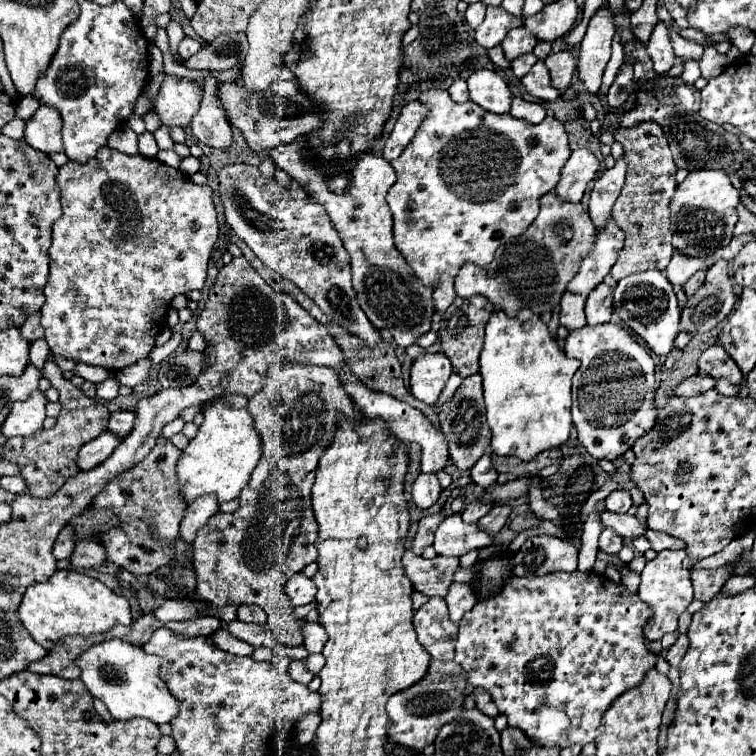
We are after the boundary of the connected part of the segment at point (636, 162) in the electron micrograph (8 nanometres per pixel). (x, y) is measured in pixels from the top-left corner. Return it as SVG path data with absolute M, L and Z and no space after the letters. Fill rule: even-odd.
M642 121L630 129L616 129L614 139L622 143L624 155L628 159L626 183L612 209L616 225L626 233L624 247L610 271L610 275L618 281L638 271L662 271L670 263L674 253L670 233L670 199L676 189L676 165L668 149L668 139L656 121Z

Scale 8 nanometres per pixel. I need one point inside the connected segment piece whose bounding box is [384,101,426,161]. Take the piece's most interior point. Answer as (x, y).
(408, 121)

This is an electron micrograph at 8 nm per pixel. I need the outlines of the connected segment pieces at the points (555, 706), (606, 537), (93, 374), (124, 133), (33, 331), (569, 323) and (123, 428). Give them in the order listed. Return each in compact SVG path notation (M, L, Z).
M550 573L546 577L510 577L500 593L496 593L490 599L480 599L464 617L460 619L460 631L456 639L456 661L464 669L464 677L472 687L482 687L492 695L492 701L496 703L498 711L508 717L510 727L520 727L534 743L538 745L556 745L556 747L570 747L574 743L586 745L592 743L602 733L602 713L610 707L610 701L614 697L622 695L626 689L632 689L638 685L646 673L646 669L654 667L654 655L644 645L644 633L642 627L646 625L650 617L650 607L638 599L638 595L632 595L626 591L622 583L612 583L606 577L600 577L596 573Z
M604 529L600 535L600 551L608 555L618 555L622 549L622 539L612 529Z
M78 363L78 367L76 367L74 373L80 375L82 379L86 379L86 381L92 381L92 383L100 383L100 381L104 381L104 379L114 377L114 373L108 371L108 369L102 369L102 367L90 367L90 365L84 365L84 363Z
M122 125L122 129L118 129L118 131L114 131L114 137L110 137L108 145L114 147L114 149L118 149L118 151L122 151L122 153L138 155L136 133L130 127L126 127L126 125Z
M34 313L34 317L28 317L24 321L24 325L20 327L20 335L28 341L28 343L34 343L36 339L42 337L42 325L38 321L38 313Z
M564 293L562 301L560 301L560 325L564 325L568 331L572 329L580 329L586 325L586 317L584 317L584 301L586 297L582 295L574 295L574 293Z
M114 411L110 415L110 425L108 425L108 431L114 431L114 433L130 433L132 425L134 425L134 419L136 419L136 413L134 411Z

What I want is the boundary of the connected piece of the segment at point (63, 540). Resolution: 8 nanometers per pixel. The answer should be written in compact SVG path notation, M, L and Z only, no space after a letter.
M66 525L62 531L60 531L60 535L58 535L58 539L56 539L56 543L54 543L54 557L56 559L68 559L70 555L72 555L72 549L74 549L74 529L70 527L70 525Z

